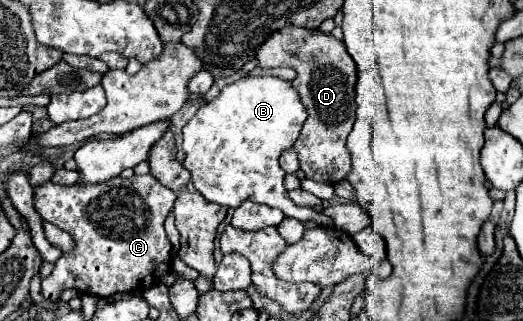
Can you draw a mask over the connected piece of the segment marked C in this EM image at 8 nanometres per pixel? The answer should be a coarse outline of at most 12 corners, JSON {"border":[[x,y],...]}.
{"border":[[150,173],[48,183],[76,241],[42,295],[142,293],[172,271],[176,193]]}

